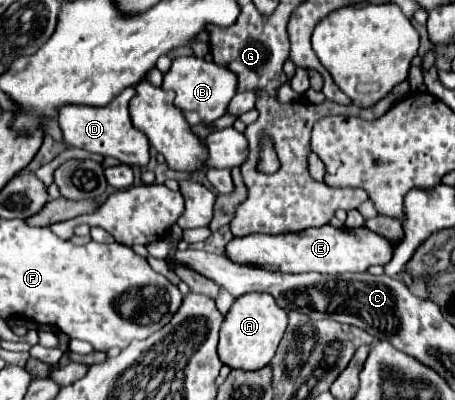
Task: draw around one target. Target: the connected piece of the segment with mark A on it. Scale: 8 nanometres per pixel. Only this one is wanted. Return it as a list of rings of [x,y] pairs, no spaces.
[[[244,294],[234,300],[226,320],[220,328],[218,356],[222,364],[238,370],[260,370],[276,354],[278,342],[282,340],[288,326],[288,314],[268,294]]]

